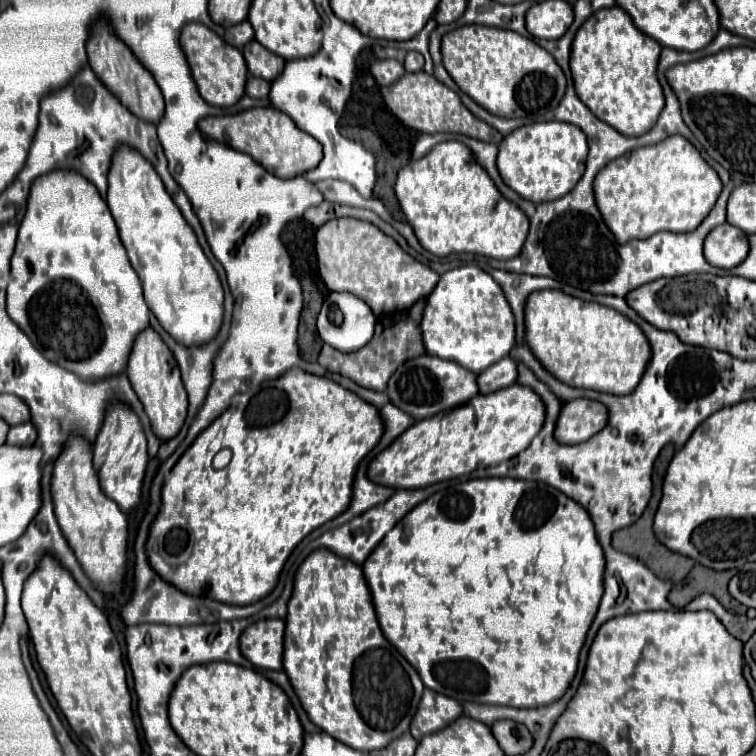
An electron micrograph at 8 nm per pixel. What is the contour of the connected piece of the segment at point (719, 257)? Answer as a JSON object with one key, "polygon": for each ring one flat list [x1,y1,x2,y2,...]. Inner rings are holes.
{"polygon":[[720,224,718,228,714,228,704,242,704,256,712,266,730,270,738,264,742,264,746,260,750,252,750,244,748,244,748,236,732,226,732,224]]}

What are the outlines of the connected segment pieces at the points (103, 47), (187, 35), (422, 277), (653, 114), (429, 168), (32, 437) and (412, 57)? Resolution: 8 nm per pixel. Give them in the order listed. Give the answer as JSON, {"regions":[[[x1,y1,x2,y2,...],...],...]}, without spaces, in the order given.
{"regions":[[[98,22,92,30,92,36,88,40,88,64,94,70,94,74,102,80,102,84,138,118,150,120,150,124,158,126,164,116,164,100,162,94,148,70,140,66,140,62,134,58,134,54,112,34,108,24]],[[190,22,182,28,180,36,182,50,188,58,192,68,192,76,196,80,198,92,202,98,212,106,232,106,246,94,246,80,248,80,248,66,242,52,228,42,224,42,216,32,206,28,200,22]],[[336,218,322,224,316,230,316,258,318,258,320,278,328,286,328,290,356,294,372,308,376,316,410,308,420,298,426,298,440,280,440,276,430,266,414,260,408,252,400,248,400,244,394,238,386,236,378,226,356,218]],[[612,6,594,12,572,42,570,70,578,96,602,122,618,132,626,136,644,134,656,124,664,108,664,94,658,82,660,52,662,46,650,36,642,36,622,8]],[[452,140,452,142,436,144,430,150,430,154,404,166,398,172,394,190,402,206,402,212,406,214,410,226,414,228,420,244,436,256,448,256,452,252,472,252,472,254,508,260,518,256,526,240,526,232,530,230,530,220,526,220,526,214,518,206,514,206,514,202,506,200,500,194,488,172,476,162,472,150,462,142]],[[32,422,12,426,6,440,6,444,16,444,16,446,32,446,34,442,36,442,36,428]],[[408,52,406,60,404,60,404,68,406,72,418,72,424,68,424,56,420,52]]]}

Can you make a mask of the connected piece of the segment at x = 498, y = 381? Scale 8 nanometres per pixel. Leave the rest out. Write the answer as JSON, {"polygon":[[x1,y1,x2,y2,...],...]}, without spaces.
{"polygon":[[512,358,500,360,498,364,486,368,486,372,478,374,480,394,490,394,500,388,508,388,518,382,518,364]]}

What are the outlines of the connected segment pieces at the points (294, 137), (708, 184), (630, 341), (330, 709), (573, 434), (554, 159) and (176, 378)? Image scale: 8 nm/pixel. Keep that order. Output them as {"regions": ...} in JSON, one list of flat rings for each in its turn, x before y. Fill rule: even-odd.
{"regions":[[[250,108,250,110,244,110,244,112,234,114,234,116,208,116,208,118,204,118,200,122,200,130,206,136,210,136,210,138,214,138,214,140,218,140,222,144,230,144,238,152,250,154,258,164,262,164,268,172,272,172,274,176,280,176,280,178,302,176,302,174,314,170,320,164,322,156,324,156,322,154,322,144,316,138,312,138,310,134,302,132,292,122,292,118,288,114,284,114,284,112,276,110,276,108]],[[670,136,654,146,644,146,630,150,628,154,620,156,618,160,606,164,602,172,598,172,594,180,596,200,598,208,606,220,606,224,612,228,618,244,626,244,634,238,650,238,652,234,660,230,670,232,692,232,702,224,702,220,708,216,708,212,714,208,724,184,716,170,700,156,700,152,694,148,690,140,684,136]],[[542,290,528,296,526,344,558,380,618,396,634,392,652,360,650,342,636,322,610,306,584,302,562,290]],[[326,548,314,550,296,572,294,594,288,602,286,616,284,670,310,720,336,740,360,752,386,748,392,740,408,732,424,690,412,664,384,638,362,568]],[[576,398,564,402,562,416,558,418,558,432,554,436,560,444,578,444,590,440,598,430,608,426,608,408,598,400]],[[534,122,510,132,498,146,498,170,504,182,522,198,542,202,556,200,574,188,586,170,588,138,570,122]],[[152,328,144,330,136,338,134,350,128,360,126,374,130,378,134,392,138,394,138,398,144,406,144,412,150,418,150,426,152,426,152,432,156,434,156,438,160,442,168,442,174,436,178,436,184,426,186,414,188,414,188,396,186,396,184,384,180,380,180,370,178,370,178,364,176,364,172,352,168,350,168,346,160,340,160,336]]]}

